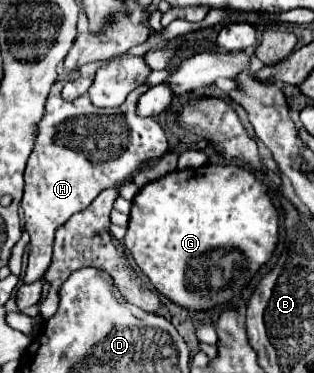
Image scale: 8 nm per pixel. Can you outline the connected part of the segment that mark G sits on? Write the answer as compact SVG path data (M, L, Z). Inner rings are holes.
M204 164L200 168L188 168L188 170L180 170L180 172L176 170L176 172L170 172L170 174L150 182L150 184L146 184L132 200L128 232L124 236L124 246L130 250L138 268L150 278L150 282L156 286L156 290L160 294L164 294L166 298L182 304L184 308L194 308L194 310L208 310L208 308L217 305L218 300L220 300L220 304L228 303L235 293L240 292L252 280L252 276L260 270L260 266L270 260L270 256L276 248L276 242L278 242L278 212L272 206L272 198L268 196L266 186L244 168L216 166L216 164Z

